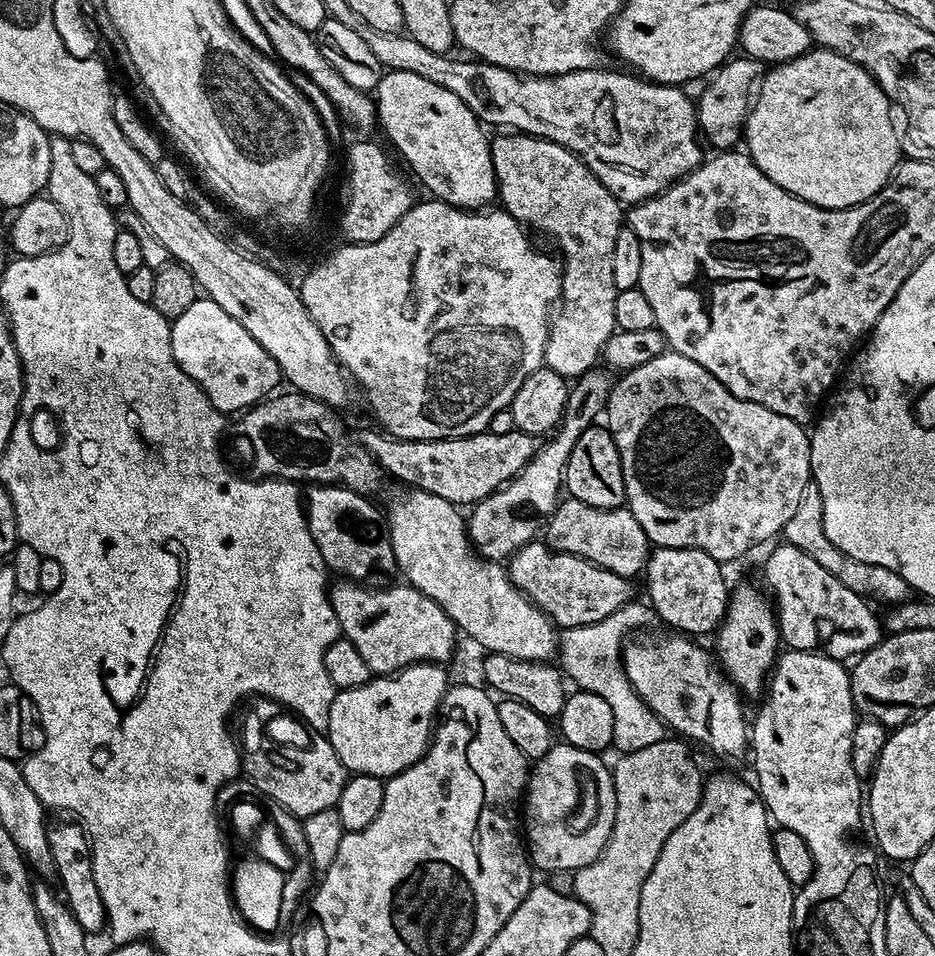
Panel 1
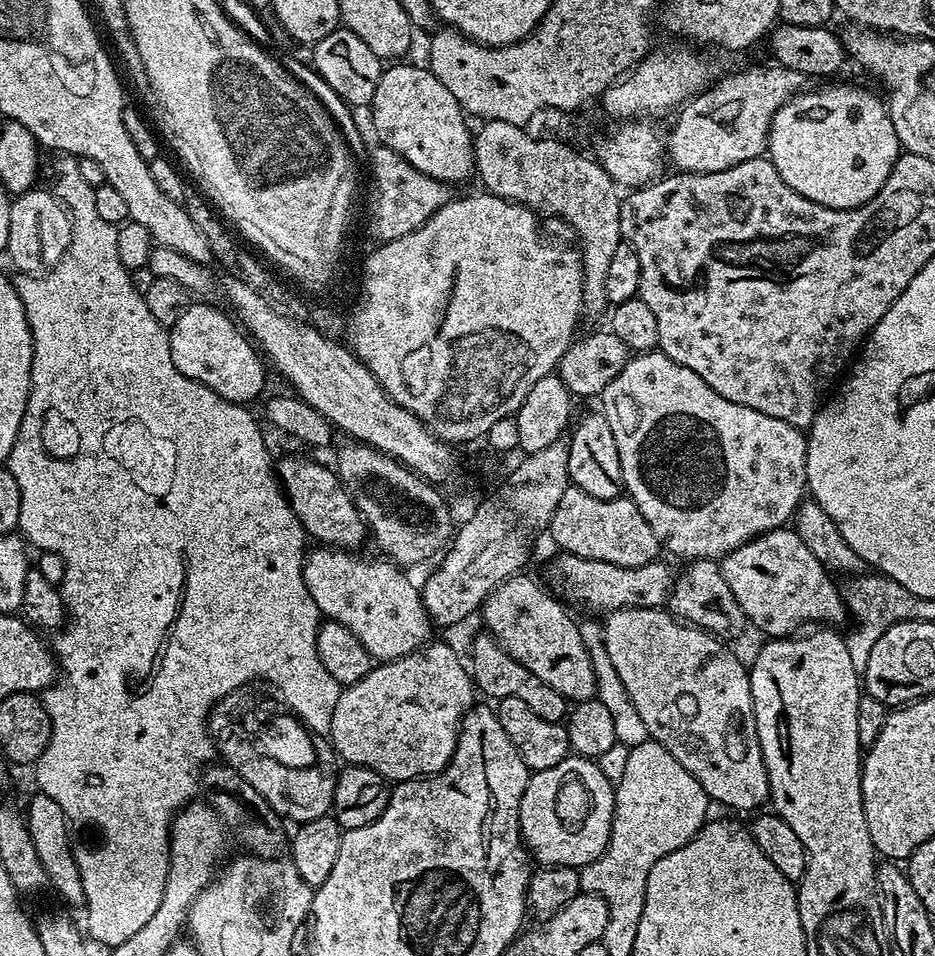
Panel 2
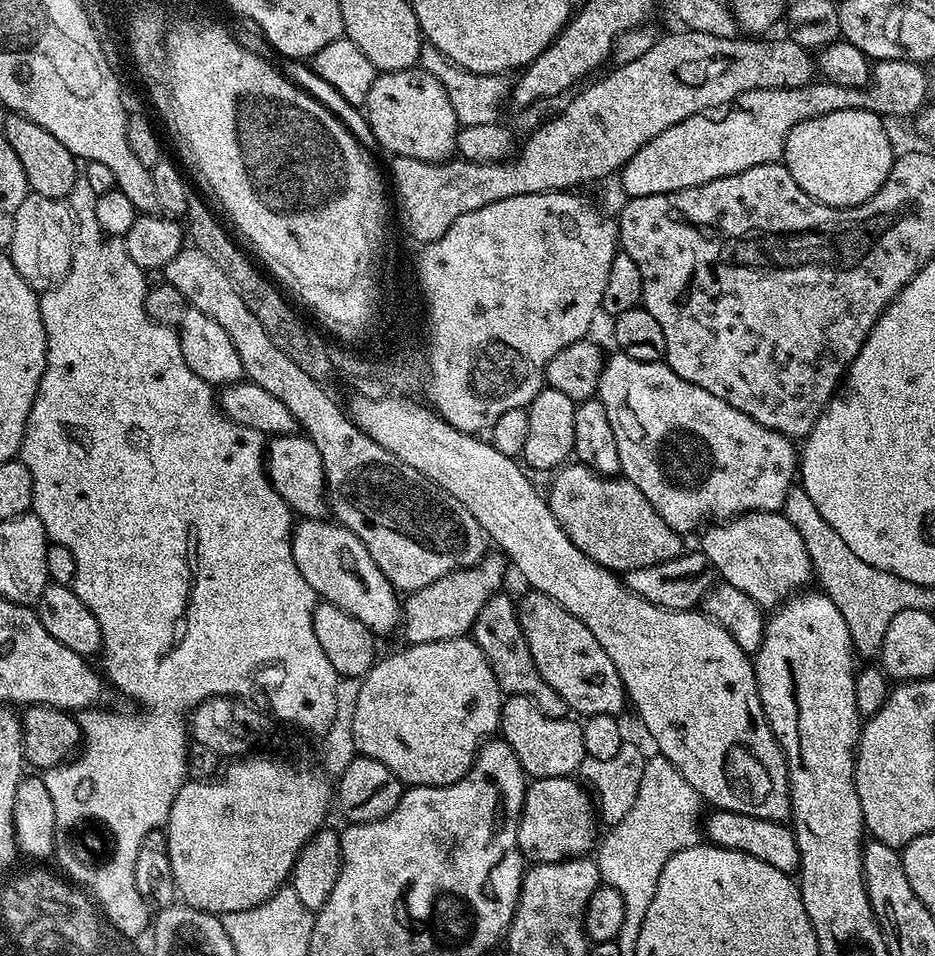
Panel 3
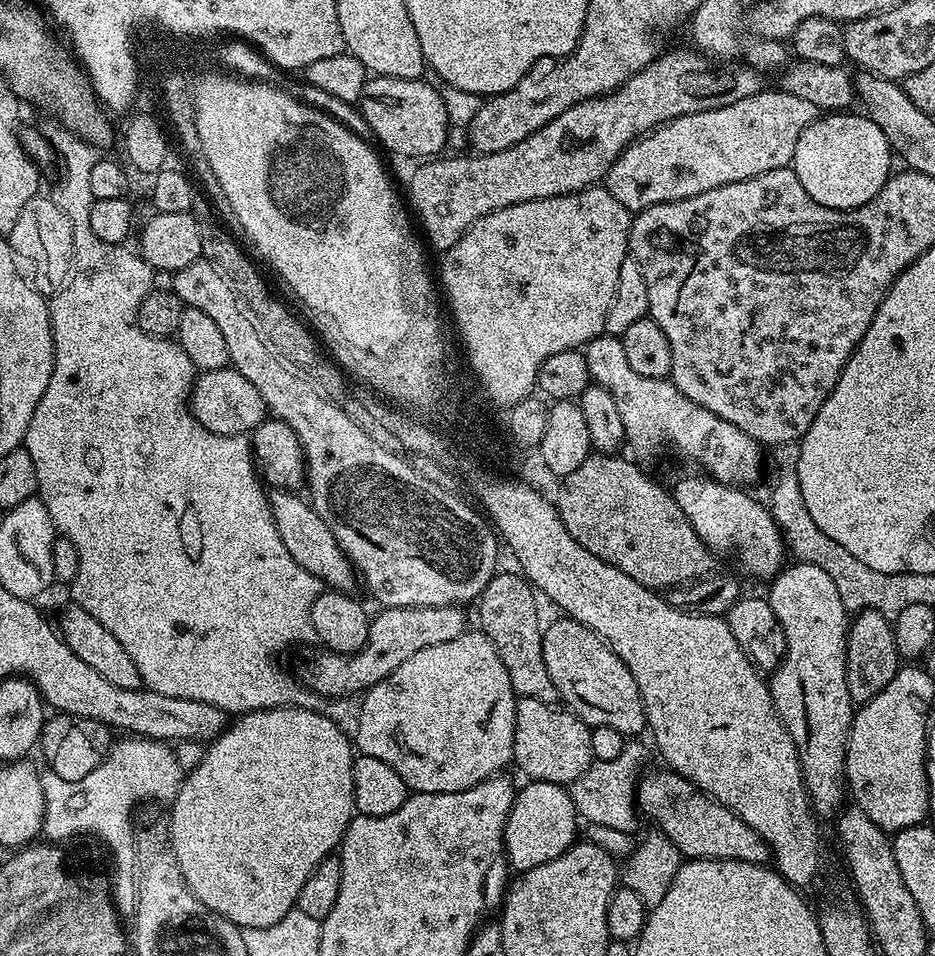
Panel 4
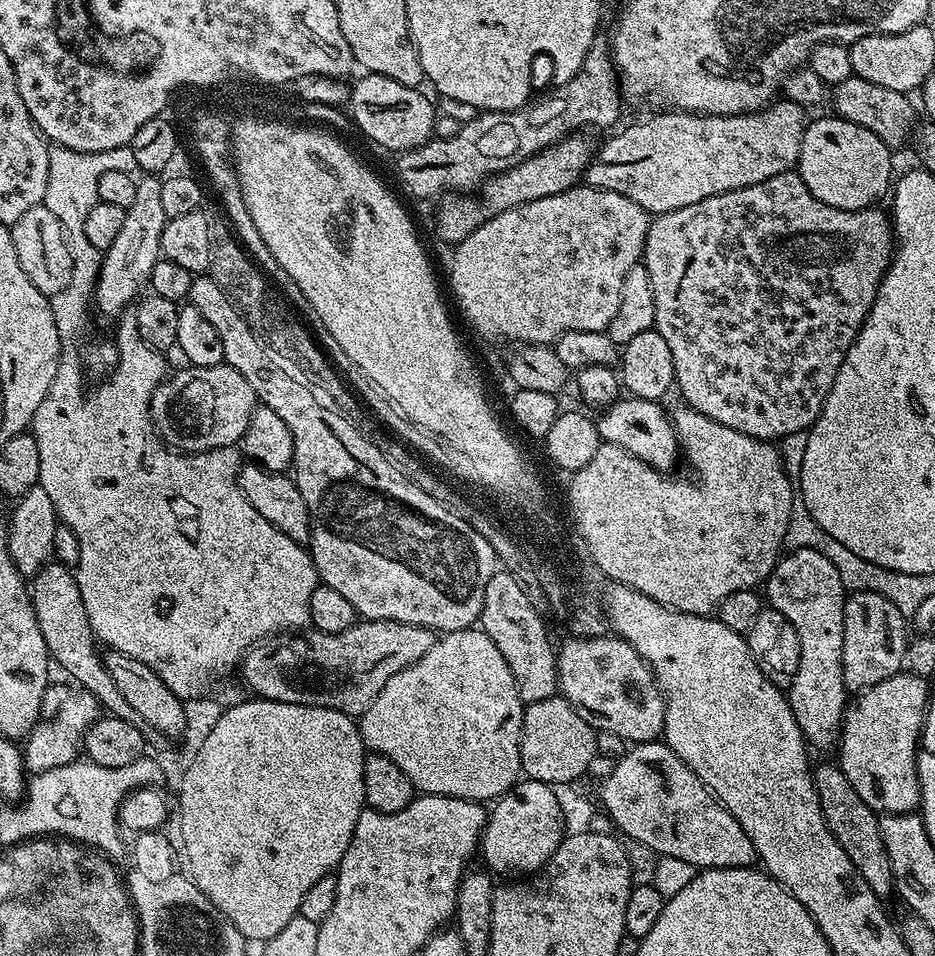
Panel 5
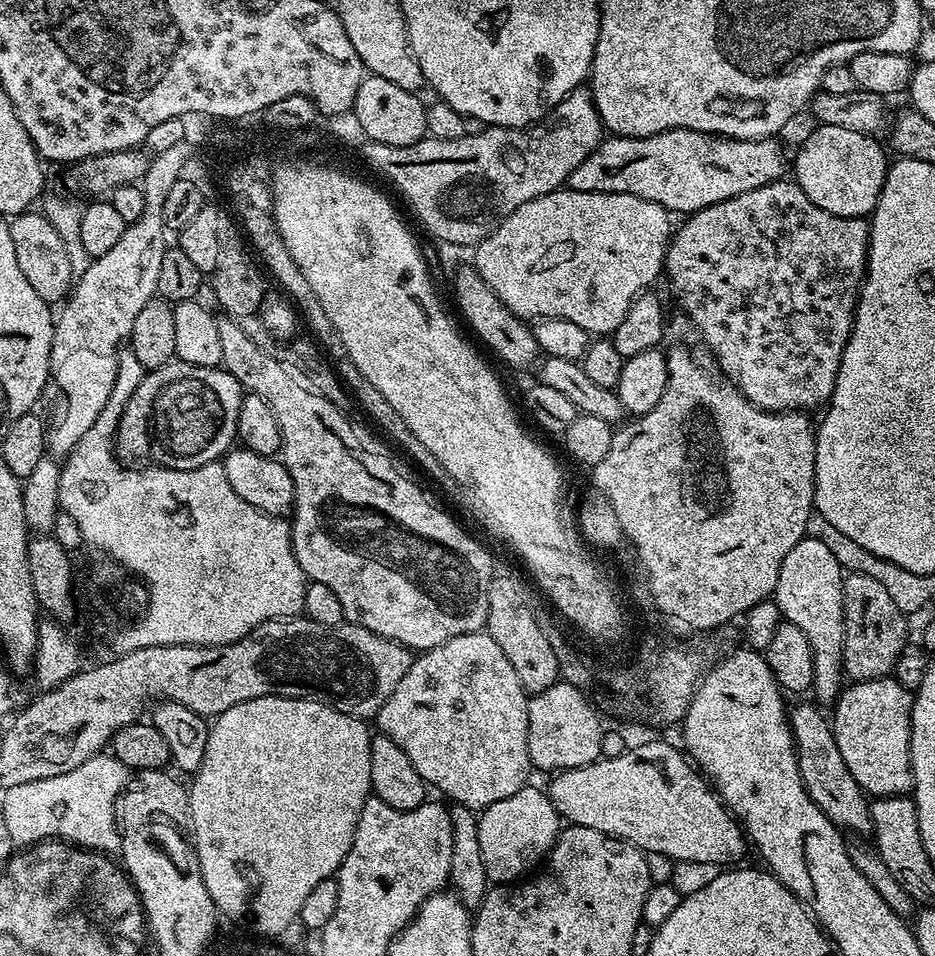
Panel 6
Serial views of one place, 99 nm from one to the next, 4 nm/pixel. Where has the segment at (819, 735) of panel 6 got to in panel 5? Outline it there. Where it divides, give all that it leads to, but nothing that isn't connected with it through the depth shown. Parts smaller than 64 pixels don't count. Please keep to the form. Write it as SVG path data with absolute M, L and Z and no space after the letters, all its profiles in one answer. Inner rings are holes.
M835 763L815 765L812 768L812 781L816 783L816 793L822 806L822 814L826 818L826 826L830 834L846 850L850 862L854 862L856 872L862 874L866 886L874 892L876 897L892 896L894 885L890 870L890 854L886 854L886 846L882 842L880 816L862 798L858 798L858 790L850 786L846 774Z

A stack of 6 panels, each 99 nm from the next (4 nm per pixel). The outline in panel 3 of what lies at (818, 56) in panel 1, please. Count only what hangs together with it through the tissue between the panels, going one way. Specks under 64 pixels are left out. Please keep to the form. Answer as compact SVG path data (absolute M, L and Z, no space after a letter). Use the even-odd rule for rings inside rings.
M861 108L834 110L830 114L800 120L786 138L782 163L790 170L794 182L798 182L798 186L806 190L812 200L819 204L829 204L831 208L852 208L870 199L884 185L892 169L894 151L884 124L885 121L876 113Z

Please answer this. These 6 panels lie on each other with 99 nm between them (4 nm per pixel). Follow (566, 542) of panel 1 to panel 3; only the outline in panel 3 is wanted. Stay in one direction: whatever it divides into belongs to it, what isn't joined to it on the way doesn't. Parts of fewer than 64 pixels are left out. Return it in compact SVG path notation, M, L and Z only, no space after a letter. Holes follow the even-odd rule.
M579 462L565 463L552 478L552 489L546 492L546 499L554 518L558 518L570 542L574 542L574 546L578 546L582 554L586 554L603 568L611 568L613 572L623 574L642 566L661 564L685 551L686 545L680 541L683 540L681 533L675 532L673 528L666 526L666 522L662 522L662 518L658 518L658 510L654 510L654 506L646 502L646 494L642 494L642 490L638 490L638 486L634 486L629 480L599 476L592 468Z

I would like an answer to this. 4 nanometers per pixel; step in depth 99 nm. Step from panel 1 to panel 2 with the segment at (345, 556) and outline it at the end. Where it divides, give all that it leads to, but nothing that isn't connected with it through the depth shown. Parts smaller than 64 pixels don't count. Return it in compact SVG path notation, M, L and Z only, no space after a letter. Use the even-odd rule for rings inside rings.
M304 456L279 457L274 471L288 497L294 514L300 519L301 526L309 537L316 539L315 543L329 548L356 550L360 543L369 539L368 526L356 508L339 476L331 467L319 464L316 460L307 460Z

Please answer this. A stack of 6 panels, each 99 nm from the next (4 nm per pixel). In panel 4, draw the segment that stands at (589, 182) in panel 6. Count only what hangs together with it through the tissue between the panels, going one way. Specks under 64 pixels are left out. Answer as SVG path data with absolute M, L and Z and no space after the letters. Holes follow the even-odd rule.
M761 90L721 108L668 120L648 135L633 140L610 166L602 184L632 214L650 206L694 198L706 190L714 190L730 182L742 182L770 170L789 167L802 130L806 130L806 126L813 124L817 118L818 109L814 102L806 102L806 98L798 98L792 92Z

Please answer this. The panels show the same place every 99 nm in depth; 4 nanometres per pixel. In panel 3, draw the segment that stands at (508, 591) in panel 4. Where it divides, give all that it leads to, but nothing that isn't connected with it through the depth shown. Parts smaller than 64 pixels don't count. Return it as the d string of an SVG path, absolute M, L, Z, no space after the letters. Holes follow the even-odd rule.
M504 595L491 596L486 606L478 610L478 618L472 623L471 639L476 641L482 654L486 654L501 693L530 698L540 707L542 714L550 718L568 716L570 709L562 694L558 694L558 690L554 690L554 686L538 674L538 666L534 666L534 654L530 654L530 646L526 646L524 631L516 613L517 601Z

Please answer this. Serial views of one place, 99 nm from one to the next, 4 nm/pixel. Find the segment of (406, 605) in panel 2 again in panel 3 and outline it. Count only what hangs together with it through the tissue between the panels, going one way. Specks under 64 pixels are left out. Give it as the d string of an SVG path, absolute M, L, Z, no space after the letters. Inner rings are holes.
M300 518L295 521L292 530L292 553L298 570L302 570L302 578L310 582L310 590L314 590L323 603L338 606L338 610L346 610L346 614L358 618L358 622L362 622L362 626L372 632L383 634L392 632L395 628L397 631L402 620L402 600L397 589L385 578L382 570L378 570L370 550L366 550L364 543L352 531L342 524L327 524L326 521L324 518Z

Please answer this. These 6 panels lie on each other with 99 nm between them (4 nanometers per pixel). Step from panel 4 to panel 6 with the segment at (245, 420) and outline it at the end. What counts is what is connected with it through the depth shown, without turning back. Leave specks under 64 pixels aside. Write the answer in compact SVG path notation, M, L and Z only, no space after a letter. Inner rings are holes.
M173 359L161 368L145 371L120 415L114 451L121 461L132 462L140 444L148 440L153 454L160 456L161 468L194 470L219 461L237 439L238 410L242 410L245 395L238 378L223 367L190 366Z

